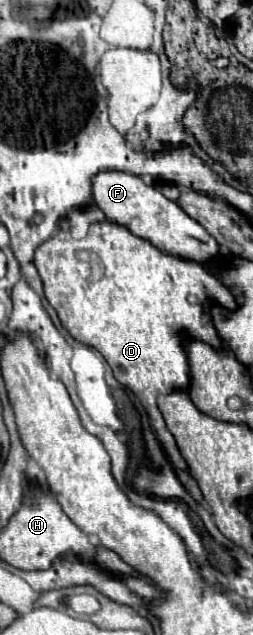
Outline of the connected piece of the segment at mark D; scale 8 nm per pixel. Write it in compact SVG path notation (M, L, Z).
M109 221L91 225L85 239L73 239L65 229L57 231L35 251L35 267L43 279L45 297L57 311L63 327L71 333L73 339L91 345L107 359L115 379L131 389L143 403L171 463L177 469L187 469L187 463L181 457L173 435L167 431L161 411L157 409L157 397L167 395L169 391L183 391L191 383L187 353L183 349L183 335L191 341L209 343L217 351L223 347L211 323L211 307L213 303L217 303L229 311L235 311L237 301L231 291L207 267L167 255L153 247L147 239L133 235L127 227Z

